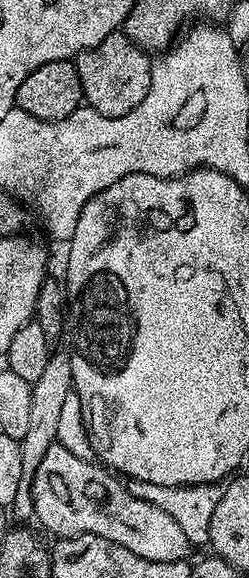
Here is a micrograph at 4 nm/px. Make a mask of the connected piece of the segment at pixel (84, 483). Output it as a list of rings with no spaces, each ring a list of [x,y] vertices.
[[[55,445],[44,453],[44,461],[40,461],[36,469],[30,492],[34,498],[34,519],[42,522],[43,529],[51,531],[54,537],[104,537],[148,561],[191,558],[191,543],[175,518],[156,505],[132,496],[123,480],[105,466],[76,457],[76,453],[68,453],[68,449]]]

